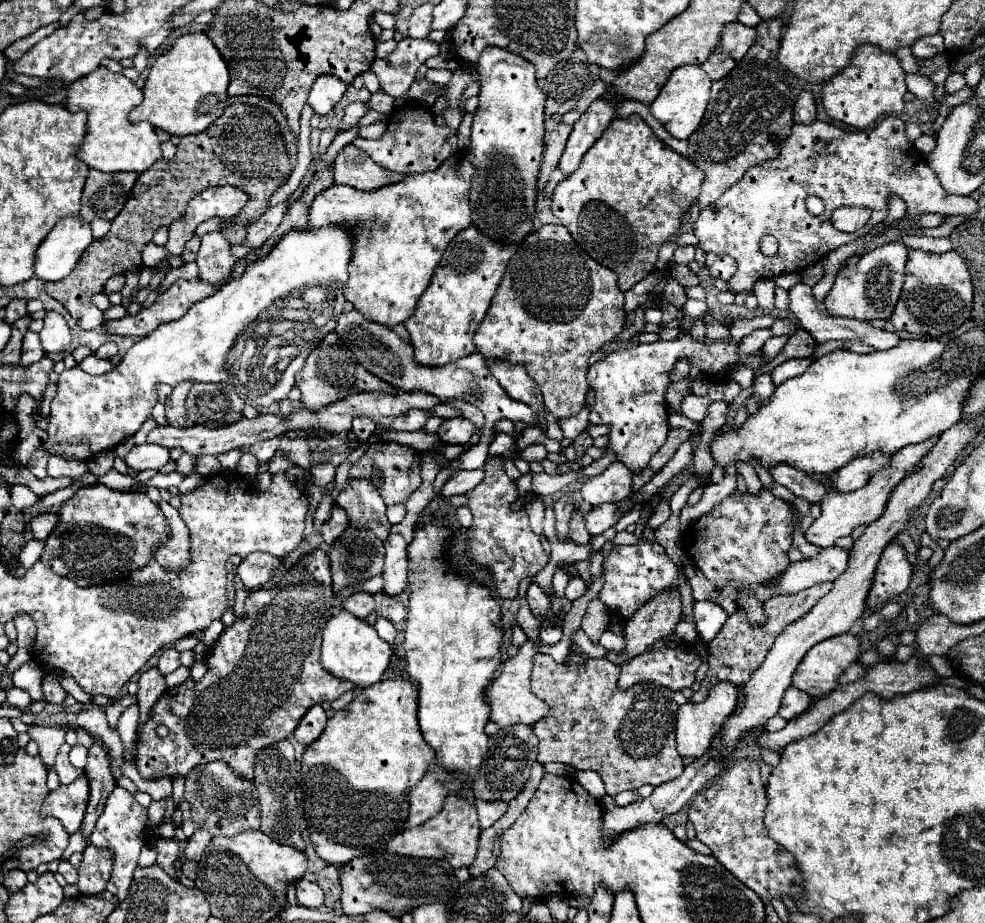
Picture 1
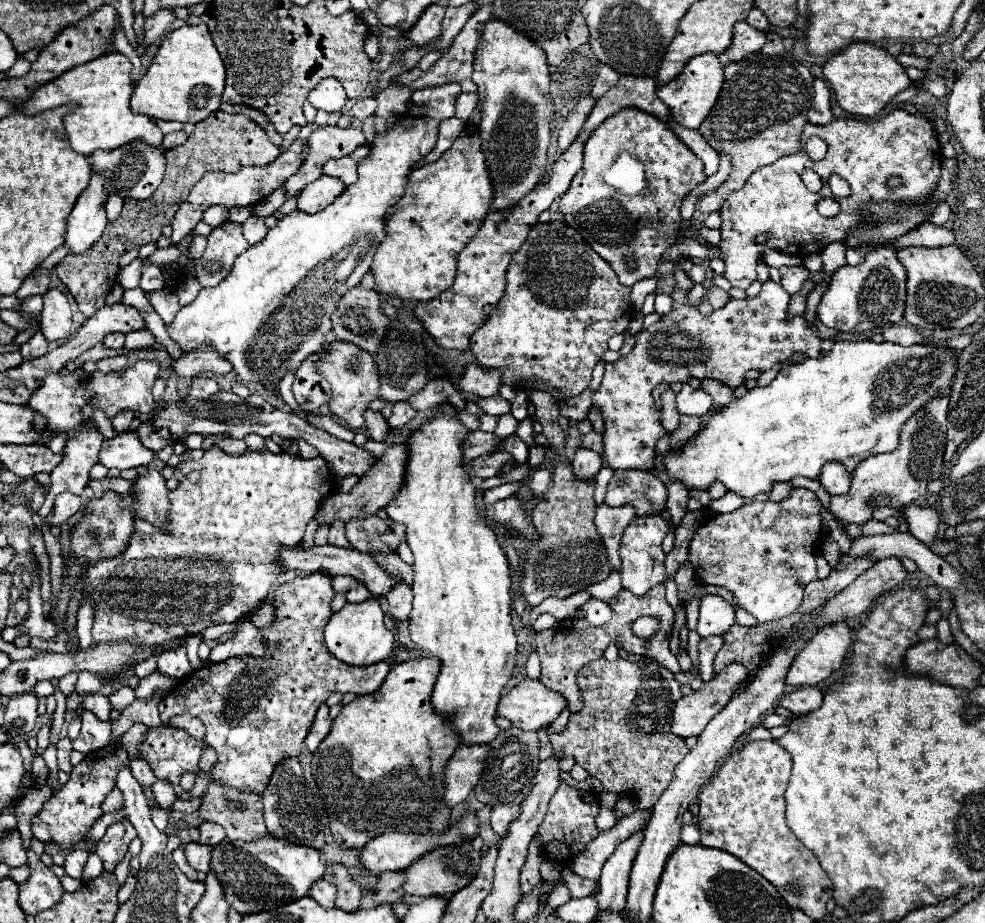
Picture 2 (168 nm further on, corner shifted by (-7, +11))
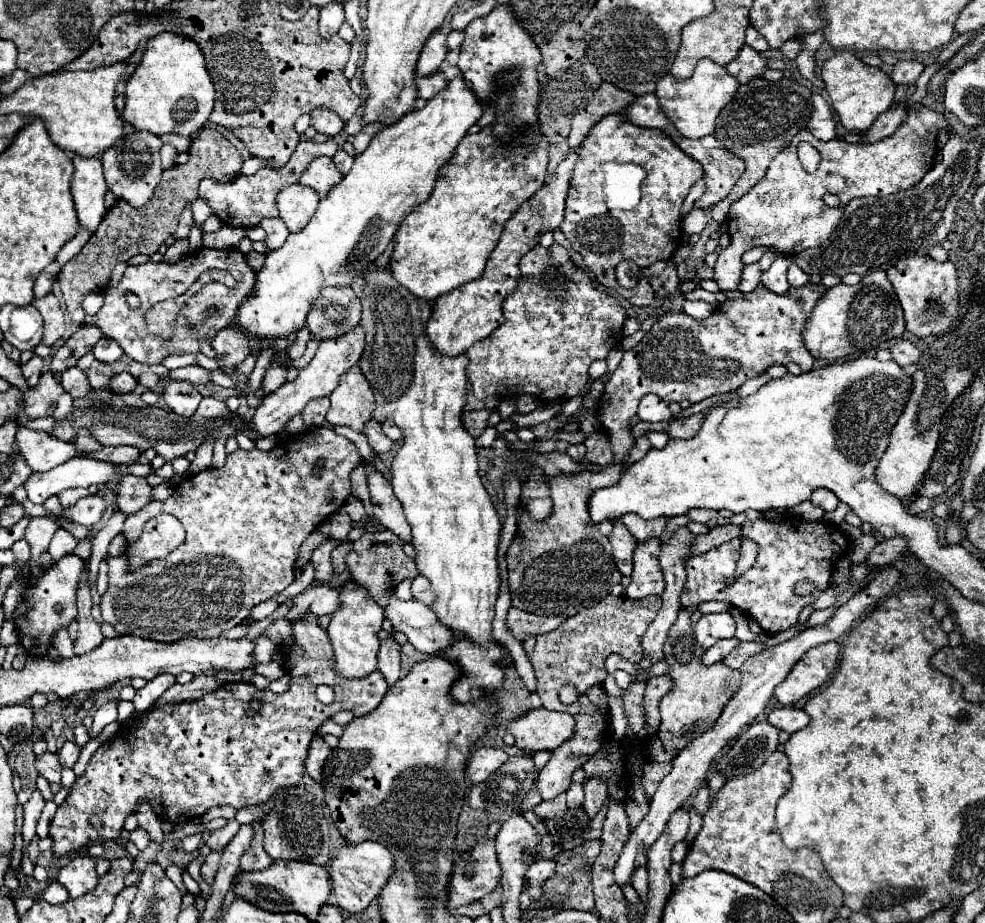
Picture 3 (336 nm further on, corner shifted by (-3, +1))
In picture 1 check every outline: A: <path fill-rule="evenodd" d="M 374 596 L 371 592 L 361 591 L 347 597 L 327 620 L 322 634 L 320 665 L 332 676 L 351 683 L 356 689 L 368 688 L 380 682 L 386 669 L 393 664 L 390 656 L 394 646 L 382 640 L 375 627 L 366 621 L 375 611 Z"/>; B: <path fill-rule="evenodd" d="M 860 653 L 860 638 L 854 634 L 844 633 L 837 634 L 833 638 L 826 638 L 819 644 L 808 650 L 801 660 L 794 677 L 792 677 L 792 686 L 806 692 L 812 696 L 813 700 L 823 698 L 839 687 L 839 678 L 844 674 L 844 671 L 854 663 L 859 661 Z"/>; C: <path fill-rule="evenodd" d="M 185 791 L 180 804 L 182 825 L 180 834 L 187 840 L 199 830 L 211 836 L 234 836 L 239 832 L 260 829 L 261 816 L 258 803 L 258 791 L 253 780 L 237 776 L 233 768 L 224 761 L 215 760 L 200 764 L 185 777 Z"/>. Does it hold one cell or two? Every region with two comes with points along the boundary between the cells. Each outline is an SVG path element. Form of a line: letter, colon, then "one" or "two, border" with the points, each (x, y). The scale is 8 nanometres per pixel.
A: two, border (340, 608), (350, 611), (365, 621)
B: one
C: one

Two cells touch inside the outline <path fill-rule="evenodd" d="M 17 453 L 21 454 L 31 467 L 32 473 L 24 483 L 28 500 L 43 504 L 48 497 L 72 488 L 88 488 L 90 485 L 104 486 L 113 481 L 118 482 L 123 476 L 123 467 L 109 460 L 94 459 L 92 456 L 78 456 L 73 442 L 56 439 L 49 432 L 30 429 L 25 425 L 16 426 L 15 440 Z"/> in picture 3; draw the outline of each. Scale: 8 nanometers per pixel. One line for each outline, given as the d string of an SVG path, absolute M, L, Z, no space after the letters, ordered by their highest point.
M25 425L16 426L14 443L17 453L25 458L32 472L52 470L77 455L73 442L56 439L49 432L30 429Z
M78 456L68 459L66 463L60 463L52 470L44 472L32 472L24 483L28 500L35 504L43 504L48 497L59 495L59 492L72 488L88 488L90 485L104 486L113 481L118 482L123 476L123 467L109 460L94 459L92 456Z

